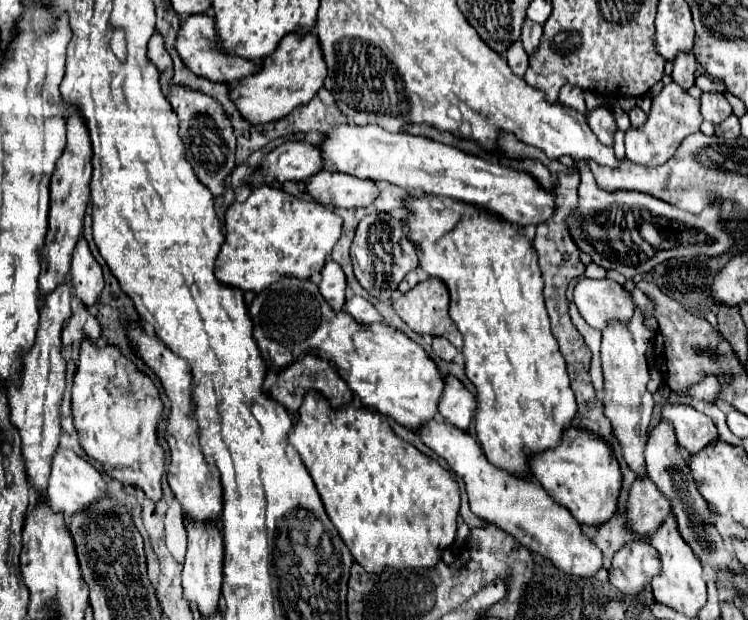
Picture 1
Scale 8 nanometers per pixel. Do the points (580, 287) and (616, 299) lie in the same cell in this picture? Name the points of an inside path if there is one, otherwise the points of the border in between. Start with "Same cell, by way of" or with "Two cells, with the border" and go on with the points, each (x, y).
Same cell, by way of (600, 295)

